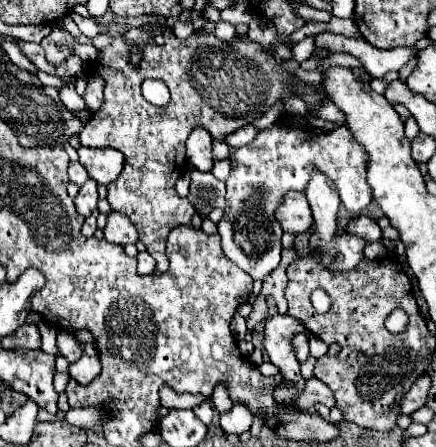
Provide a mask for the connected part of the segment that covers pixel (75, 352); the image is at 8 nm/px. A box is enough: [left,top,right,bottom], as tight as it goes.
[57,331,83,363]

